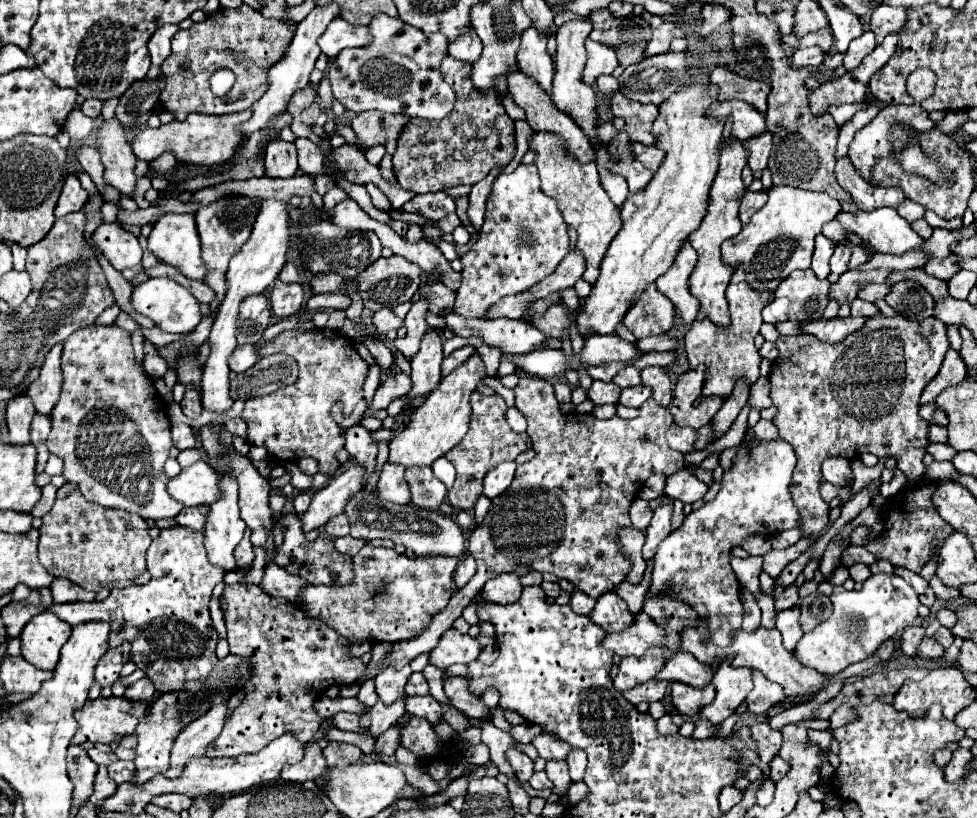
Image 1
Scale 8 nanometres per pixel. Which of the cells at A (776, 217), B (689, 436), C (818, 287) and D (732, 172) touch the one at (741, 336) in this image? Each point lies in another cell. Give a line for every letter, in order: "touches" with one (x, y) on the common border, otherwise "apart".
A: touches (748, 281)
B: apart
C: touches (765, 305)
D: touches (727, 306)

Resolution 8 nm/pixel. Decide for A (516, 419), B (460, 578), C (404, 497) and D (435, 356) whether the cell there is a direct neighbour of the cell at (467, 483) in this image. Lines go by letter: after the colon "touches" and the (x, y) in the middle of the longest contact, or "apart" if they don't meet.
A: touches (509, 425)
B: apart
C: apart
D: apart

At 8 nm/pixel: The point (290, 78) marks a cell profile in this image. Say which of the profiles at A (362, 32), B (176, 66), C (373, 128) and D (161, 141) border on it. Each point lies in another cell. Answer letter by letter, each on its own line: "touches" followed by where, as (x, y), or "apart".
A: touches (322, 33)
B: touches (272, 66)
C: apart
D: touches (249, 117)

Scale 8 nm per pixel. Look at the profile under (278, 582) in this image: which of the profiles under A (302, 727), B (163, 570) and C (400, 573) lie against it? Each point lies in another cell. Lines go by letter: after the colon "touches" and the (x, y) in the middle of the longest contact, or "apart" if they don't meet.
A: touches (274, 595)
B: apart
C: touches (298, 592)

